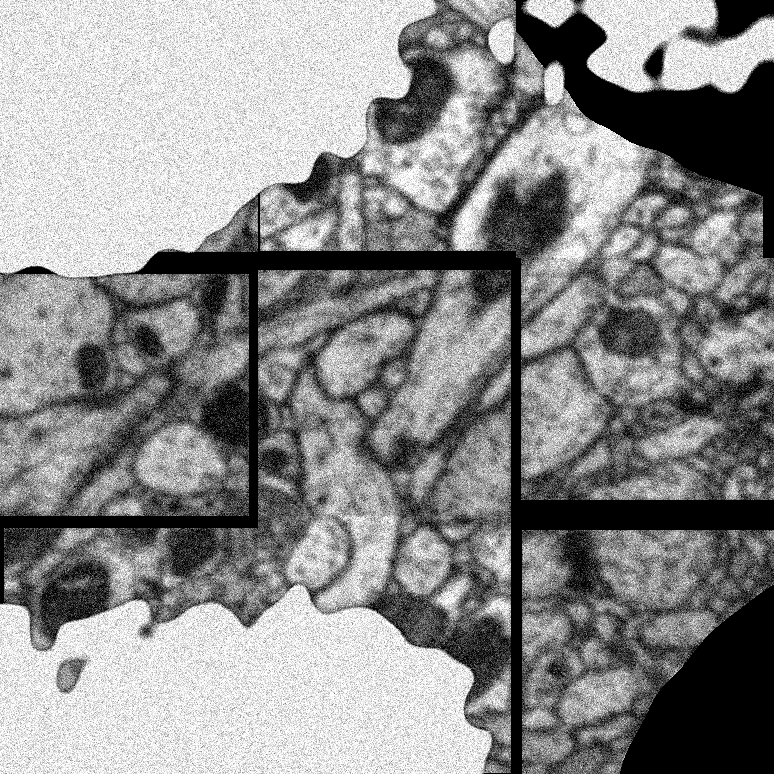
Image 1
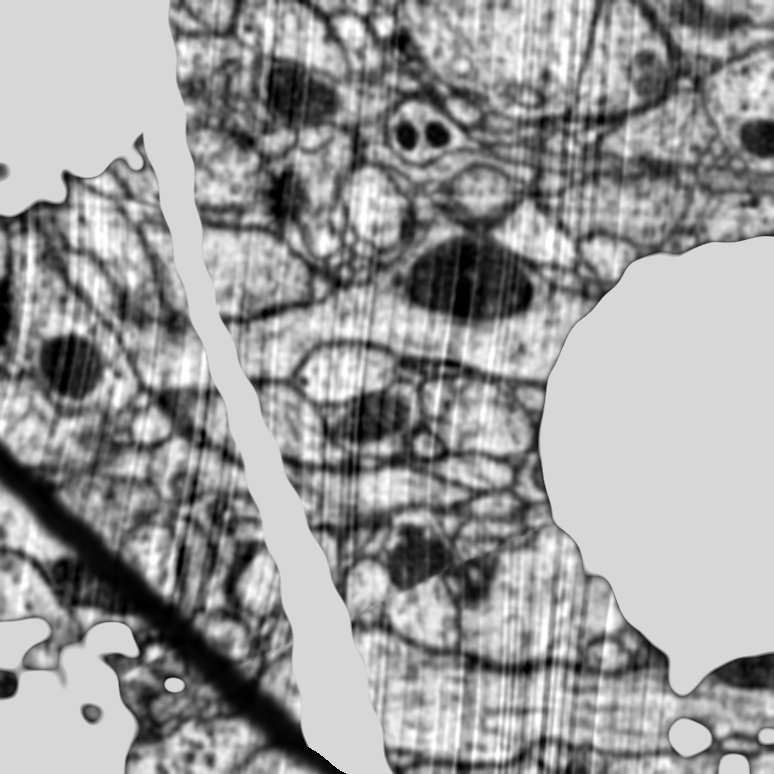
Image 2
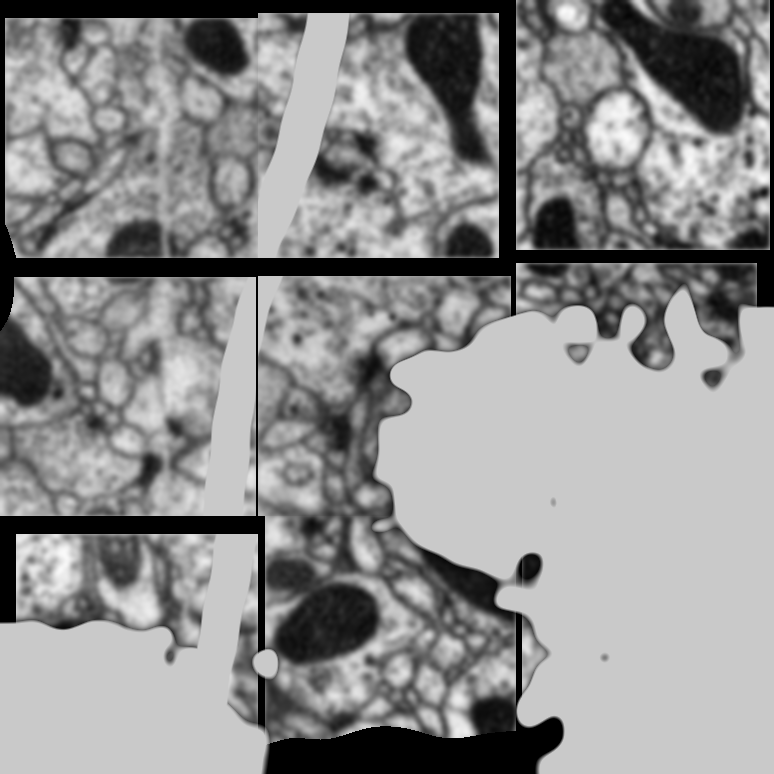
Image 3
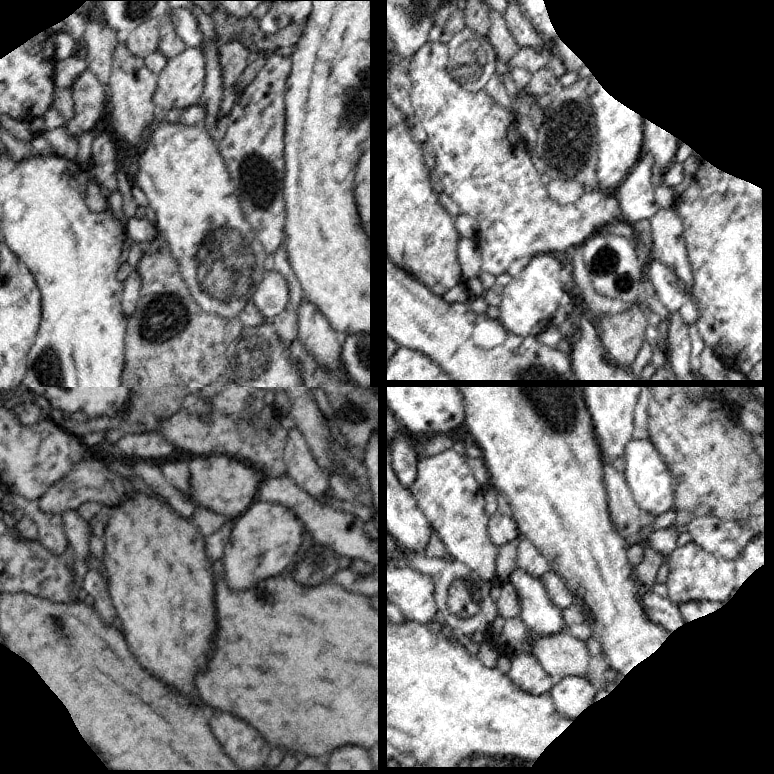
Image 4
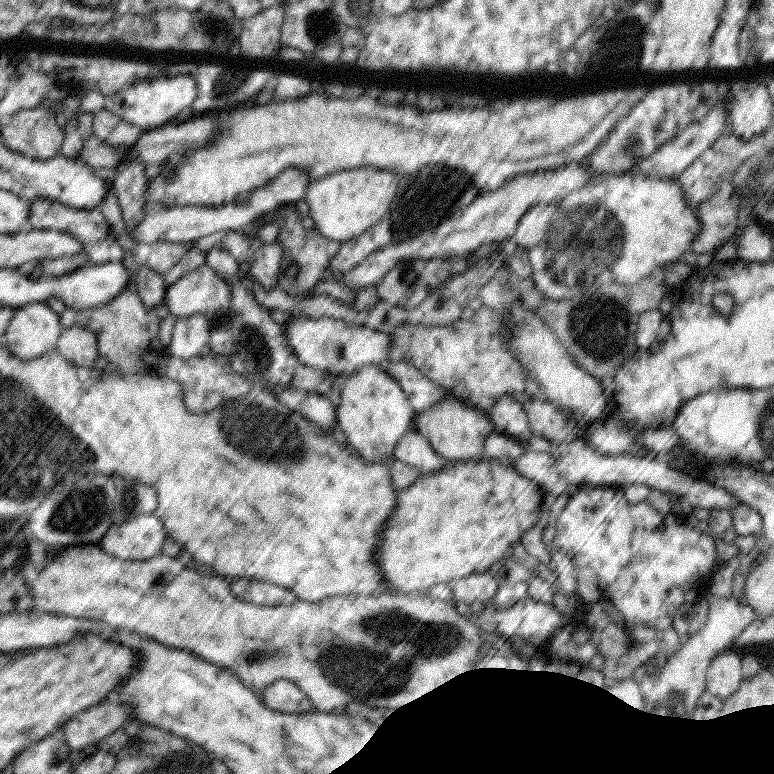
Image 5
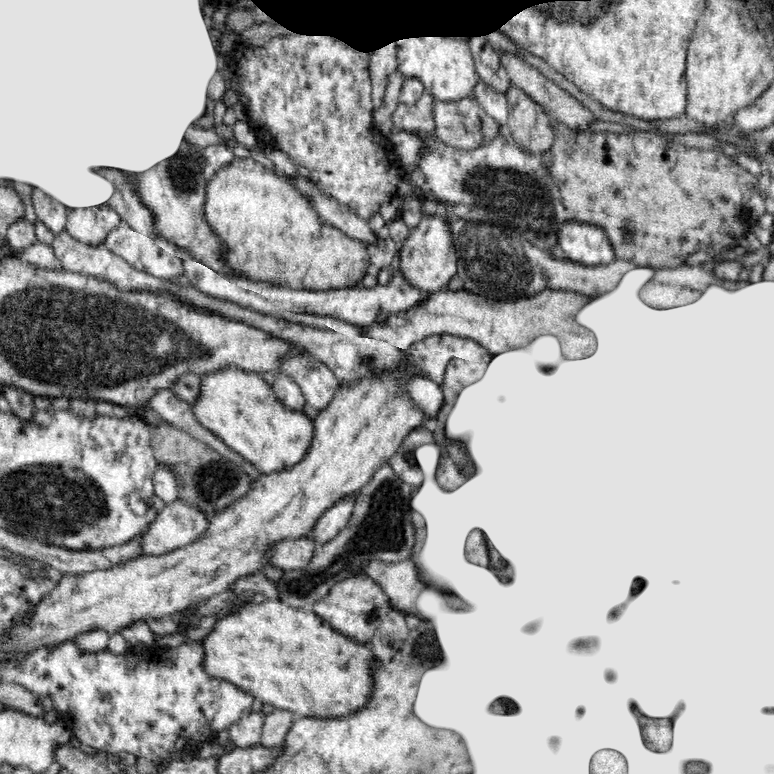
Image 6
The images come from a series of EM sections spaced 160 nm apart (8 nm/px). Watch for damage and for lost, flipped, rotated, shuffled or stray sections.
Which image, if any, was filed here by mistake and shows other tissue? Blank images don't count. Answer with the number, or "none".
3

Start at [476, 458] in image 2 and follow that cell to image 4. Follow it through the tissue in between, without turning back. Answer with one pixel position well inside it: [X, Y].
[403, 519]

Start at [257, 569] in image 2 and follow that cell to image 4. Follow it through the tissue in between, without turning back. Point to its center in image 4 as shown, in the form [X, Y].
[222, 486]

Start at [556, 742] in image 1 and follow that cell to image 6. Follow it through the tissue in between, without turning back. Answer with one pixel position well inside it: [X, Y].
[529, 123]

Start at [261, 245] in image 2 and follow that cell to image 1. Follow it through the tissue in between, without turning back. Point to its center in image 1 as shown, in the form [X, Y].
[545, 415]

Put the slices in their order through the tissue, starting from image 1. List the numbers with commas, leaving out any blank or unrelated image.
1, 6, 5, 4, 2

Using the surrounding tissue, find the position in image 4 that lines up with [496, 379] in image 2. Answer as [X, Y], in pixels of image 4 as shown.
[498, 492]

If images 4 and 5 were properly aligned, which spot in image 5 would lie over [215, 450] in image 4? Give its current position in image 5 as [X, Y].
[470, 396]

